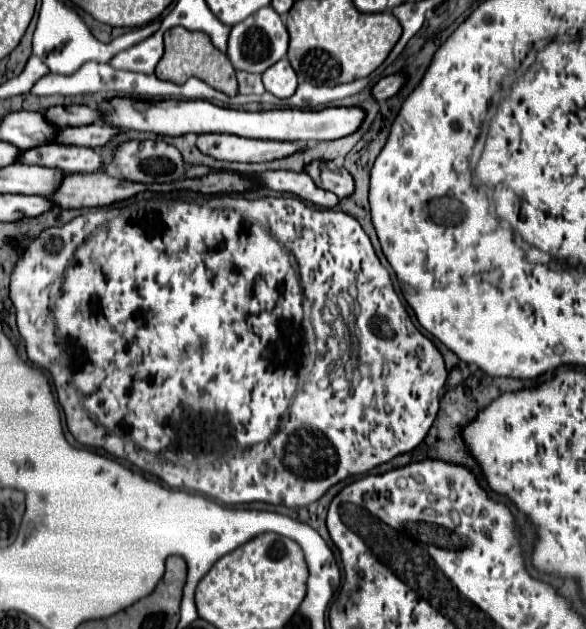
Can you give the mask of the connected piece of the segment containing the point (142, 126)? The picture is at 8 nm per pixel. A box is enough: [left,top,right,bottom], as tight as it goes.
[103,98,365,144]

